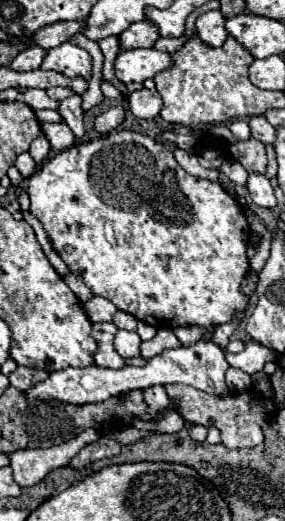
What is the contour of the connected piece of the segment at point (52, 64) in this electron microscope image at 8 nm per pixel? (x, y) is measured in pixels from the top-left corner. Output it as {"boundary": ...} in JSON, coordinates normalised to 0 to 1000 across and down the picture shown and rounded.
{"boundary":[[[218,83],[211,90],[168,94],[147,132],[175,132],[175,136],[218,140],[232,148],[302,148],[302,155],[316,155],[323,113],[295,94],[281,94],[253,83]]]}

